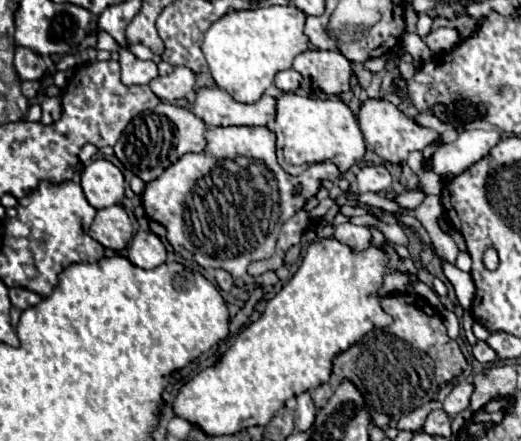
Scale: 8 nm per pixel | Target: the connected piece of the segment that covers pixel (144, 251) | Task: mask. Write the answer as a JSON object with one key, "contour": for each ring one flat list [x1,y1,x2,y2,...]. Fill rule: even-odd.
{"contour":[[140,218,140,230,128,246,128,260,140,268,156,268,166,262,166,248,158,236,148,232,148,218]]}

